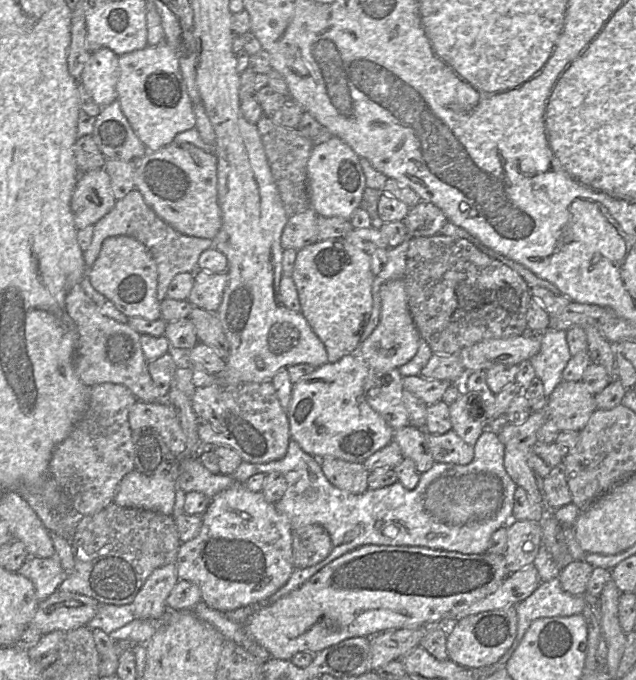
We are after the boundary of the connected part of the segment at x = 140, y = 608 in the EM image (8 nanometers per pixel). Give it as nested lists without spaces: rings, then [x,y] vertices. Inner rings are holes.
[[[176,564],[155,569],[131,603],[135,619],[164,618],[167,598],[178,581]]]

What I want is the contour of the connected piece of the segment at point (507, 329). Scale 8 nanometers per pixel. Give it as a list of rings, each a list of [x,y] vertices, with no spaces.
[[[443,234],[409,237],[409,248],[406,257],[404,282],[408,297],[408,307],[413,321],[421,335],[421,338],[423,338],[429,344],[433,353],[457,355],[463,348],[472,346],[484,340],[504,339],[513,336],[520,336],[528,332],[526,313],[529,302],[532,299],[531,288],[517,272],[502,262],[481,252],[475,245],[464,238],[446,236]]]

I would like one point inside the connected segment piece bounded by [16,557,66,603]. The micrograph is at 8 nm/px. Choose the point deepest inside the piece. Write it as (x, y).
(46, 575)

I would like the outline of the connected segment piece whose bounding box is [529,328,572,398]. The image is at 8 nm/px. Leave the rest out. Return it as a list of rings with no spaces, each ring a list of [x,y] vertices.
[[[547,329],[540,335],[541,348],[529,359],[536,376],[542,381],[548,398],[563,381],[562,372],[572,357],[566,340],[566,331]]]

